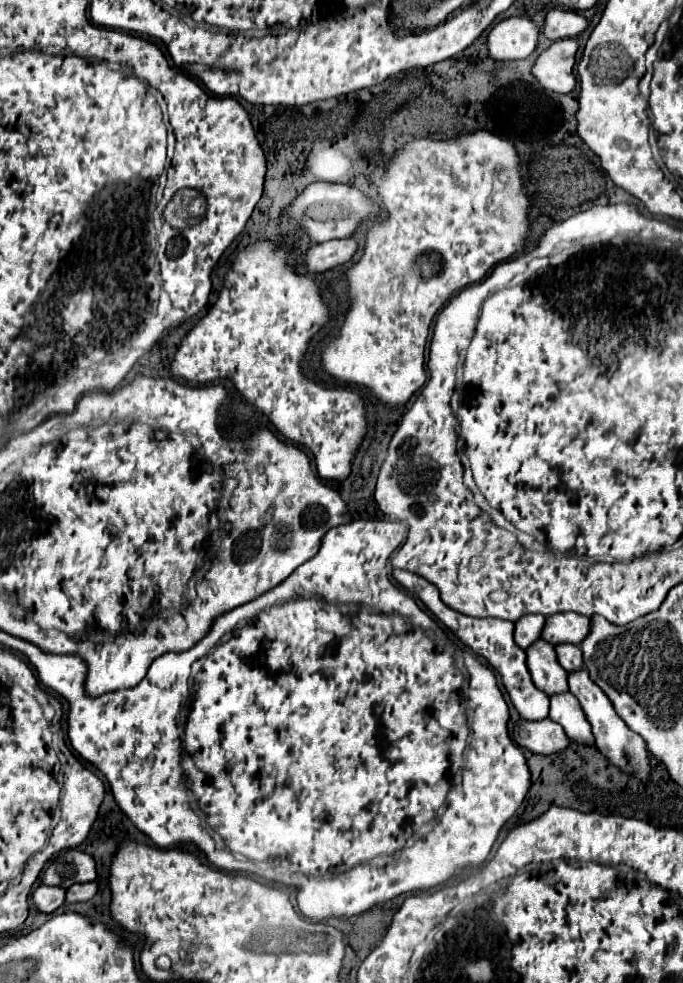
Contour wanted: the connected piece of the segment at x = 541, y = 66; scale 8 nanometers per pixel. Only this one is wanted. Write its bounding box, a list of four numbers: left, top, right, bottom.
[532,38,578,94]

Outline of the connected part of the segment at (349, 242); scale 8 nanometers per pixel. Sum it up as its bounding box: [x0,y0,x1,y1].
[302,238,358,272]

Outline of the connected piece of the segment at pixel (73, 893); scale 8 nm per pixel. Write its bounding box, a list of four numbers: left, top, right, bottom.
[66,882,98,902]

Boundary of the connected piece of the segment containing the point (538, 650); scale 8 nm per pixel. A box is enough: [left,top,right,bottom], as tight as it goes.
[528,640,568,694]

